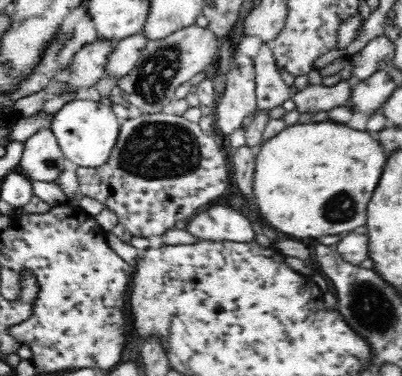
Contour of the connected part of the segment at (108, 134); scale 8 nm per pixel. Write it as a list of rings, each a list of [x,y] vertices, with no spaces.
[[[73,99],[65,104],[53,116],[51,130],[57,137],[57,142],[63,151],[64,157],[83,168],[99,168],[107,165],[109,156],[117,144],[120,124],[111,109],[111,105],[82,99]]]

